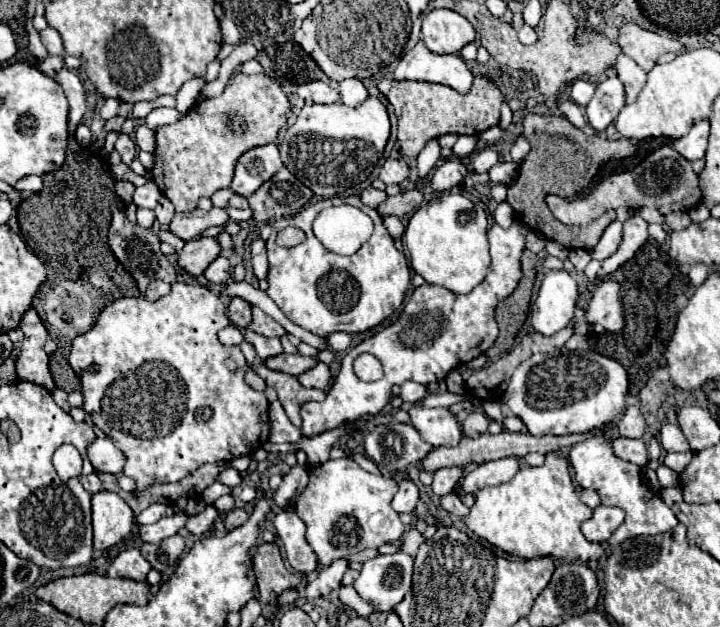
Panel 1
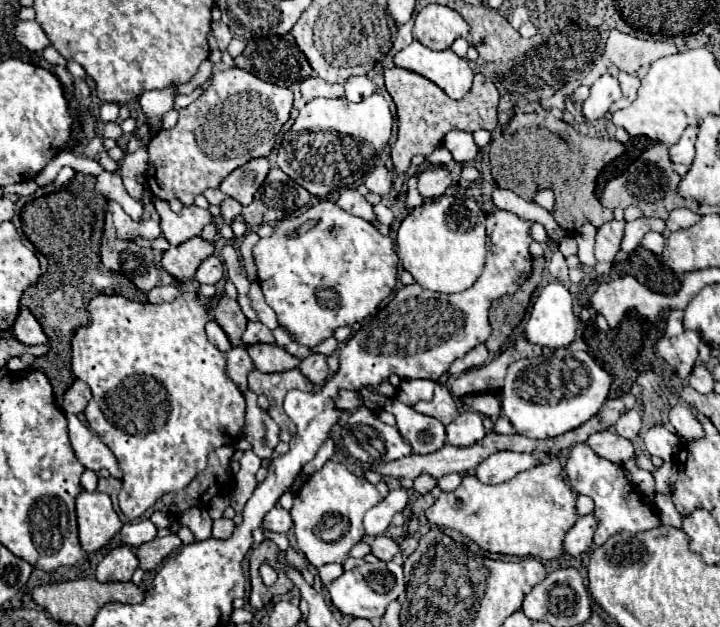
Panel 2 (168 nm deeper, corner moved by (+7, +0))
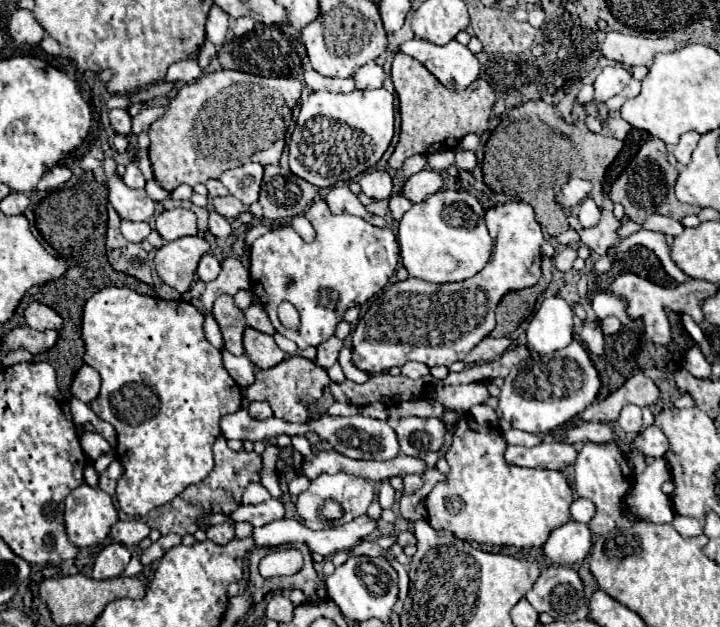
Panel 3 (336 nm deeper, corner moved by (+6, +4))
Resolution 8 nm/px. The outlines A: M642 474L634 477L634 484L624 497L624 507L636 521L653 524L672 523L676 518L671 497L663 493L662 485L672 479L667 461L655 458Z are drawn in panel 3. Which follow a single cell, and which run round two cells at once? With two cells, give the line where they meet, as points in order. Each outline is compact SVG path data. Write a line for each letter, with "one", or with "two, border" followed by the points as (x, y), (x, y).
A: one

